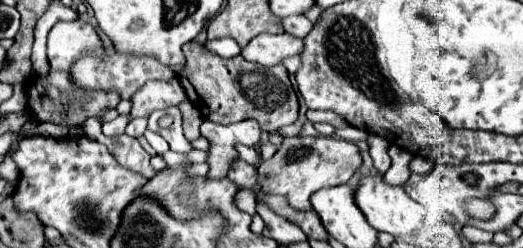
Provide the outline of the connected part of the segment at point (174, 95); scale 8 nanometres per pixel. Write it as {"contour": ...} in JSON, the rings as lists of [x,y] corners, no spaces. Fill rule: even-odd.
{"contour":[[[178,79],[174,83],[162,83],[162,81],[150,81],[138,95],[132,99],[132,109],[130,109],[130,119],[138,117],[150,117],[152,111],[164,109],[164,107],[178,107],[184,103],[188,97],[184,93],[184,87],[180,85]]]}

